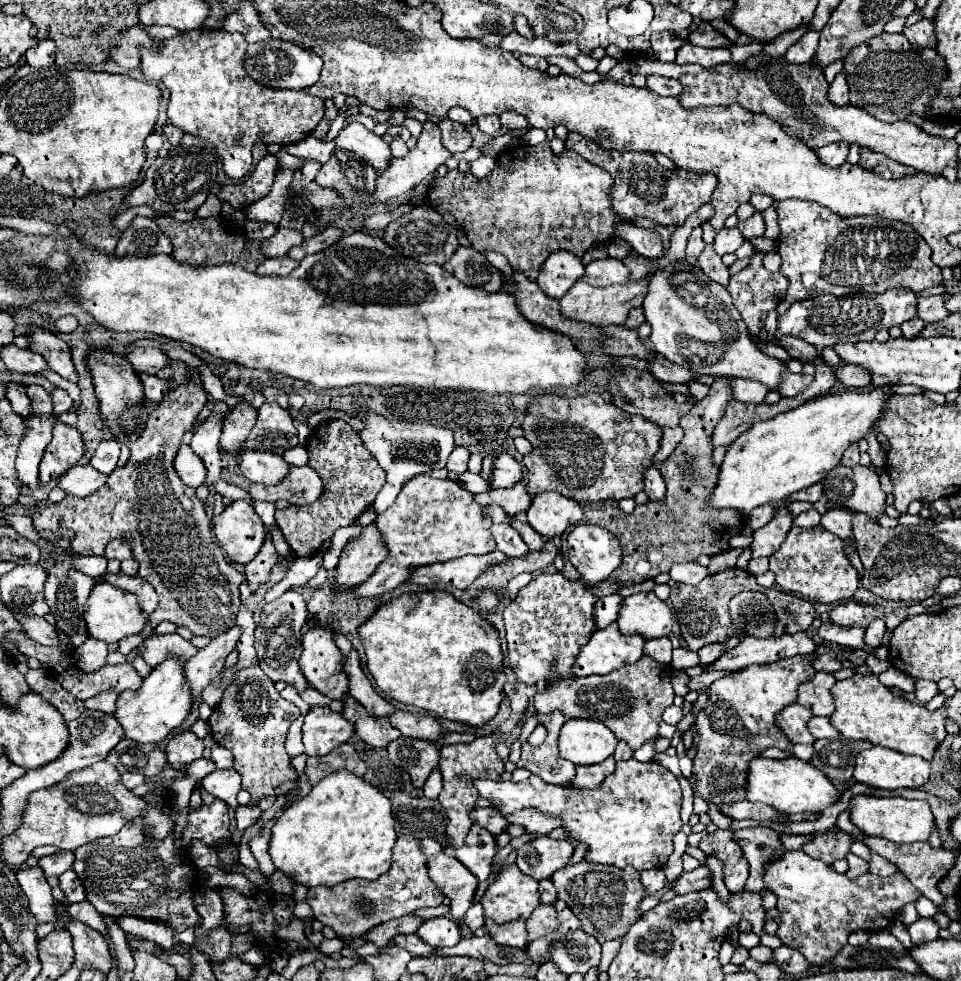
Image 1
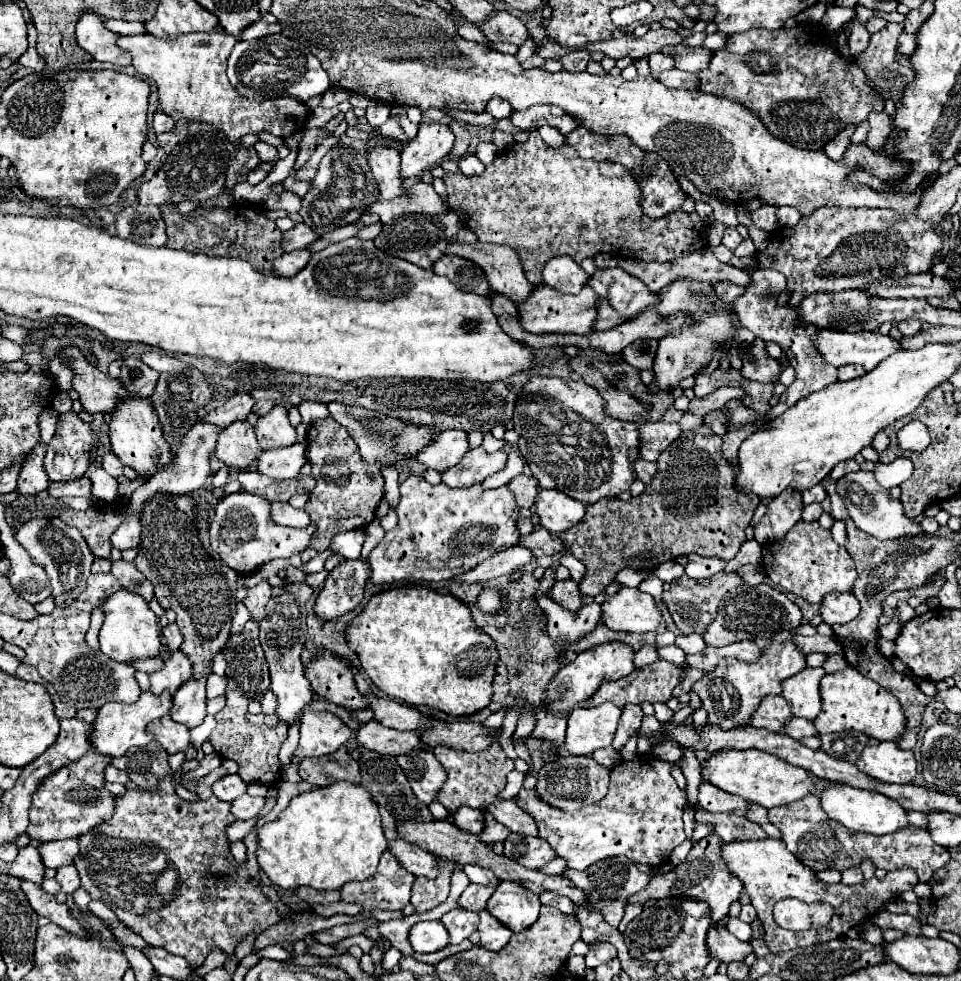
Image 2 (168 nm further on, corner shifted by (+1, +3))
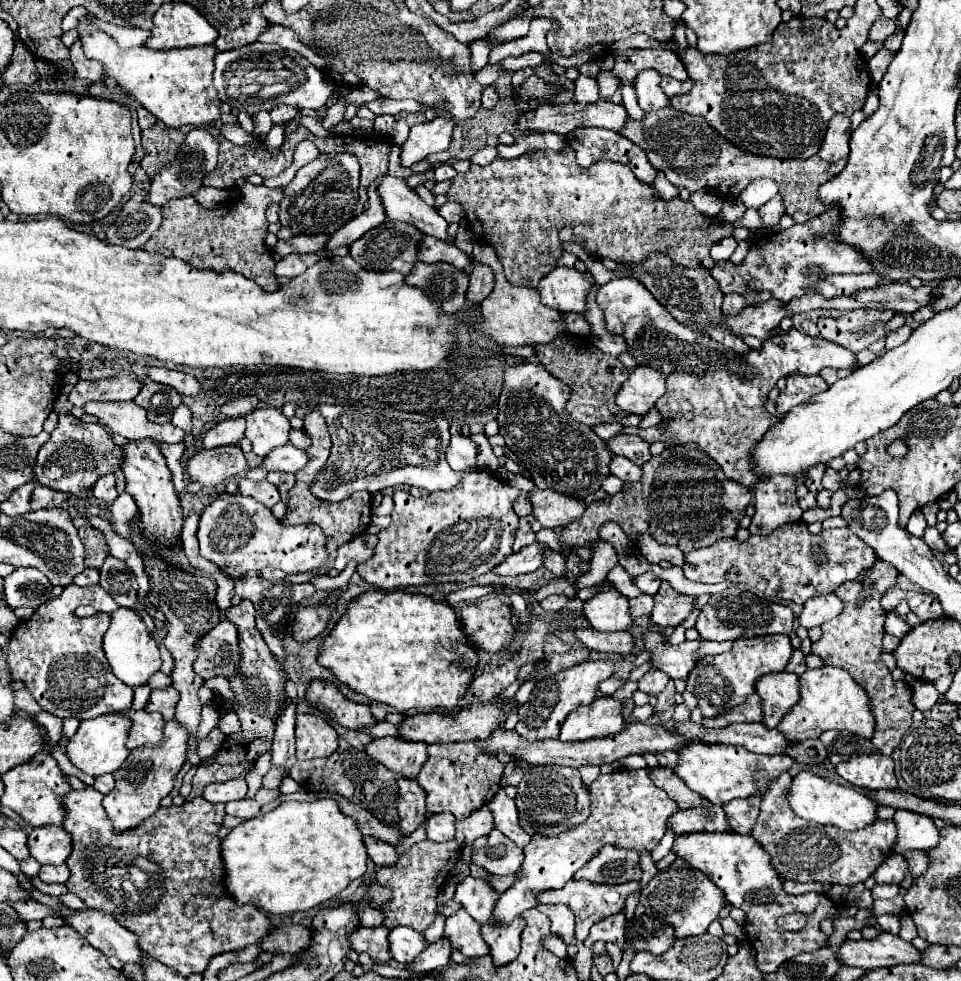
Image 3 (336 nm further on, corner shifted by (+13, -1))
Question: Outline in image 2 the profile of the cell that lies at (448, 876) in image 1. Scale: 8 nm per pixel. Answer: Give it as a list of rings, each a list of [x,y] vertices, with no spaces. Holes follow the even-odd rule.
[[[393,839],[389,841],[389,851],[397,857],[399,865],[403,865],[409,873],[415,875],[425,875],[425,877],[435,877],[437,867],[435,867],[435,857],[417,845],[409,845],[407,841]]]

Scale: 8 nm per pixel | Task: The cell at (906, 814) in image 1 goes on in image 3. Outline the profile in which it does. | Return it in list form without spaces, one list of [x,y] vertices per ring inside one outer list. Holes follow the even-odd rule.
[[[801,771],[793,779],[793,785],[789,791],[789,805],[799,817],[807,821],[813,821],[819,825],[833,825],[843,831],[865,829],[873,825],[877,819],[877,805],[869,797],[859,793],[859,789],[825,779],[813,771]]]

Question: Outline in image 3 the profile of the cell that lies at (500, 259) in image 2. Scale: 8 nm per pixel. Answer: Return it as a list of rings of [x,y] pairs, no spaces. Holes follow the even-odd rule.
[[[423,237],[423,245],[419,245],[419,261],[423,263],[445,261],[461,271],[465,271],[471,265],[471,257],[465,255],[461,249],[457,249],[455,243],[437,237]]]

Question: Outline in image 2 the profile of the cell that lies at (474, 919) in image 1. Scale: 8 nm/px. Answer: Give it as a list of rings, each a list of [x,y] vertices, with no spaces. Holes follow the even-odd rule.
[[[457,907],[449,913],[445,913],[441,923],[445,925],[445,929],[449,933],[449,945],[457,945],[463,939],[467,939],[473,931],[477,931],[479,915],[473,911],[465,911],[465,909]]]

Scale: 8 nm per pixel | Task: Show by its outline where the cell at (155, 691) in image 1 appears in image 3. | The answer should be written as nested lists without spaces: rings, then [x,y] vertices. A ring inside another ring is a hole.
[[[107,713],[107,715],[99,715],[95,719],[85,719],[81,721],[77,733],[69,739],[67,743],[67,757],[69,761],[81,769],[87,775],[103,775],[103,773],[113,773],[115,769],[119,769],[123,765],[123,761],[129,755],[129,749],[125,747],[127,737],[129,737],[129,729],[131,729],[131,719],[123,717],[121,713]]]

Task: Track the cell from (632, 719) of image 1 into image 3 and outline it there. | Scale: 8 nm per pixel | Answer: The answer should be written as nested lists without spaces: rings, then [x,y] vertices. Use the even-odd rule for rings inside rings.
[[[653,667],[653,669],[649,669],[649,671],[647,671],[647,673],[645,673],[637,683],[639,683],[639,691],[657,697],[657,695],[665,689],[667,681],[669,681],[667,673],[663,673],[661,669]]]

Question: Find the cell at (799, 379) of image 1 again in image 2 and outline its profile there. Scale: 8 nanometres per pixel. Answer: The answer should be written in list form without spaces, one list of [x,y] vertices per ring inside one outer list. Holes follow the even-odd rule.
[[[755,339],[753,343],[747,343],[747,349],[751,349],[751,357],[755,357],[755,361],[743,359],[741,375],[759,383],[771,383],[771,381],[777,383],[781,375],[781,365],[777,359],[767,355],[765,343]]]

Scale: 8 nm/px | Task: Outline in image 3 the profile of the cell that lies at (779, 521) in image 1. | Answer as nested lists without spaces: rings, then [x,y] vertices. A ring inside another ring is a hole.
[[[775,477],[775,481],[767,481],[767,485],[763,485],[763,481],[759,481],[755,485],[755,515],[751,519],[749,533],[751,535],[773,533],[775,529],[787,525],[789,521],[799,521],[801,513],[803,511],[799,509],[797,497],[795,497],[795,485],[791,485],[791,481],[787,481],[787,477]]]

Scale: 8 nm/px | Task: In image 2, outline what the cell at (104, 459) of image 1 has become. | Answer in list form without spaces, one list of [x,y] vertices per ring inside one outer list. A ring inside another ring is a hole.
[[[109,453],[109,455],[103,457],[103,469],[105,469],[111,477],[115,477],[115,479],[123,475],[123,463],[121,463],[113,453]]]

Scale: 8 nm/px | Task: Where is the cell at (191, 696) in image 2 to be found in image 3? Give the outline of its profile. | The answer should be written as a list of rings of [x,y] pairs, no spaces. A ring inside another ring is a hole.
[[[167,721],[163,729],[165,737],[159,745],[147,745],[139,749],[131,749],[127,761],[113,773],[115,789],[105,795],[103,807],[111,821],[115,823],[117,831],[133,829],[139,821],[147,819],[151,813],[159,809],[159,801],[169,795],[173,789],[173,775],[179,773],[183,763],[187,761],[187,729],[179,721]]]

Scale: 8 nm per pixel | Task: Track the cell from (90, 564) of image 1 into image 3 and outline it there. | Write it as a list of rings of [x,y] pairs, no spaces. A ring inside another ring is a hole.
[[[83,569],[77,577],[75,577],[77,585],[95,585],[99,583],[99,569]]]

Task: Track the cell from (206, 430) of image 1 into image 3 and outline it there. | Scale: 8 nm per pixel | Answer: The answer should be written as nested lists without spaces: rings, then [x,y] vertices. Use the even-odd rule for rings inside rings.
[[[239,397],[239,399],[233,399],[229,403],[225,403],[221,407],[221,415],[223,417],[237,417],[237,415],[247,415],[251,413],[253,409],[257,409],[259,405],[259,399],[257,397]]]

